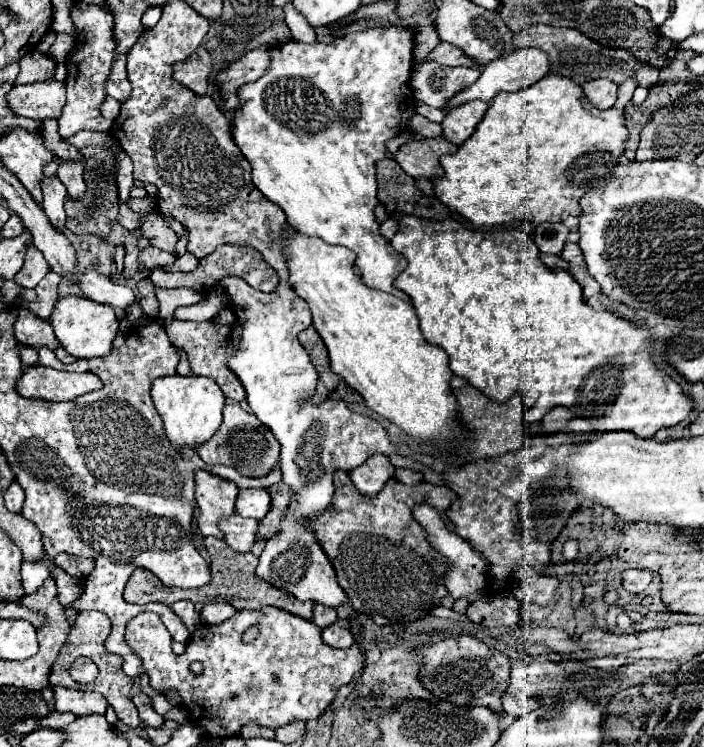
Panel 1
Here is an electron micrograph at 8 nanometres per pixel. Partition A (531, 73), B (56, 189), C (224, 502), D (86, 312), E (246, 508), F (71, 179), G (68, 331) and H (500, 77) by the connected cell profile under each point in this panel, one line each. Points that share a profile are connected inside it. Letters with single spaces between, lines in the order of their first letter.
A H
B
C
D G
E
F

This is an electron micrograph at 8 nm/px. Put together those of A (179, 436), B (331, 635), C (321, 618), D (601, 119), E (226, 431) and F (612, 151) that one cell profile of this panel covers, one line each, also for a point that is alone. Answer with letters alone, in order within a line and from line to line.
A
B
C
D F
E

